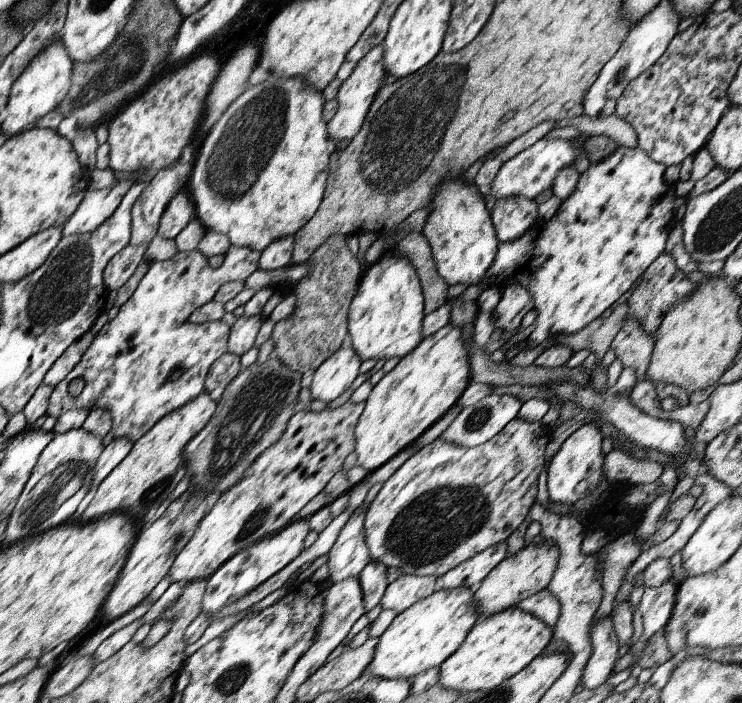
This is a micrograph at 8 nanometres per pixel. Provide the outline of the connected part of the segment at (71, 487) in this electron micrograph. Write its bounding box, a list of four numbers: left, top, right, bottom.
[6,429,104,542]

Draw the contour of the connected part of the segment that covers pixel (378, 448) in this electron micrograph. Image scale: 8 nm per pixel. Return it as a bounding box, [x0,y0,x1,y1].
[355,323,471,473]

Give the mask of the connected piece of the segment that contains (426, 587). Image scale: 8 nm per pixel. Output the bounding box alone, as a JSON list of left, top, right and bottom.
[381,575,437,613]

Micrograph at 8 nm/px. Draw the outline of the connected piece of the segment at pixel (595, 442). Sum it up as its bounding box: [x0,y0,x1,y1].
[547,422,605,504]

